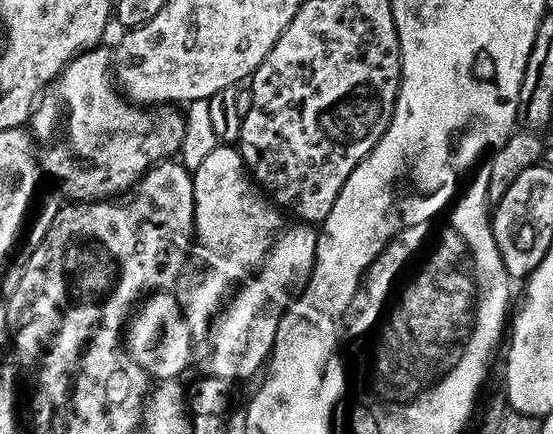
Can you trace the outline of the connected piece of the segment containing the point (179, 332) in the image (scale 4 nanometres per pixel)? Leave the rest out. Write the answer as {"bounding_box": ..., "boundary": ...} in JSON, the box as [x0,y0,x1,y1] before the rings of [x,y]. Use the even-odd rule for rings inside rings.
{"bounding_box":[127,291,193,379],"boundary":[[[158,291],[152,294],[152,296],[140,306],[140,309],[142,308],[141,314],[139,314],[139,309],[136,316],[132,318],[131,333],[133,329],[133,338],[128,338],[127,341],[128,348],[131,350],[133,356],[140,361],[142,367],[147,370],[150,375],[154,378],[159,377],[157,379],[180,378],[182,376],[180,373],[193,361],[193,329],[189,326],[190,318],[187,316],[187,313],[187,318],[185,318],[185,313],[181,310],[180,303],[172,297],[173,295],[174,294],[169,291]]]}

